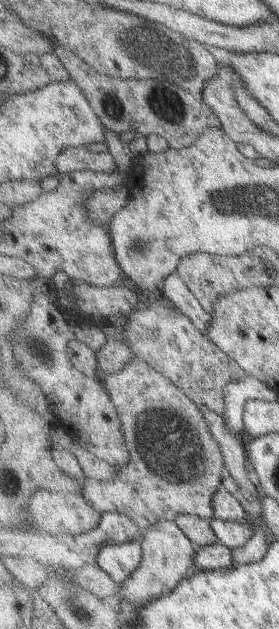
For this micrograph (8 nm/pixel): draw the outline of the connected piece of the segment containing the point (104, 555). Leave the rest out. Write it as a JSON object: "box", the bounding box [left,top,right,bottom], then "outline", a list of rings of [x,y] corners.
{"box":[96,541,142,586],"outline":[[[133,541],[104,546],[97,555],[96,562],[121,586],[142,566],[142,556],[141,541]]]}

